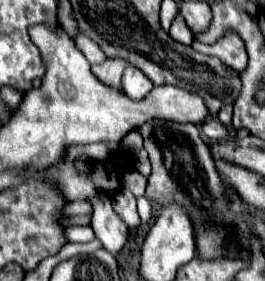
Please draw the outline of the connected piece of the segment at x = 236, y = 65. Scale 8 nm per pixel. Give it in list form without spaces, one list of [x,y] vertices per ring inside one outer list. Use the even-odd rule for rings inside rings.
[[[228,30],[222,38],[218,38],[214,44],[202,44],[202,42],[192,42],[192,48],[200,54],[206,54],[206,56],[216,56],[220,58],[228,68],[234,68],[234,70],[242,70],[246,68],[246,48],[244,48],[244,42],[242,38]]]

